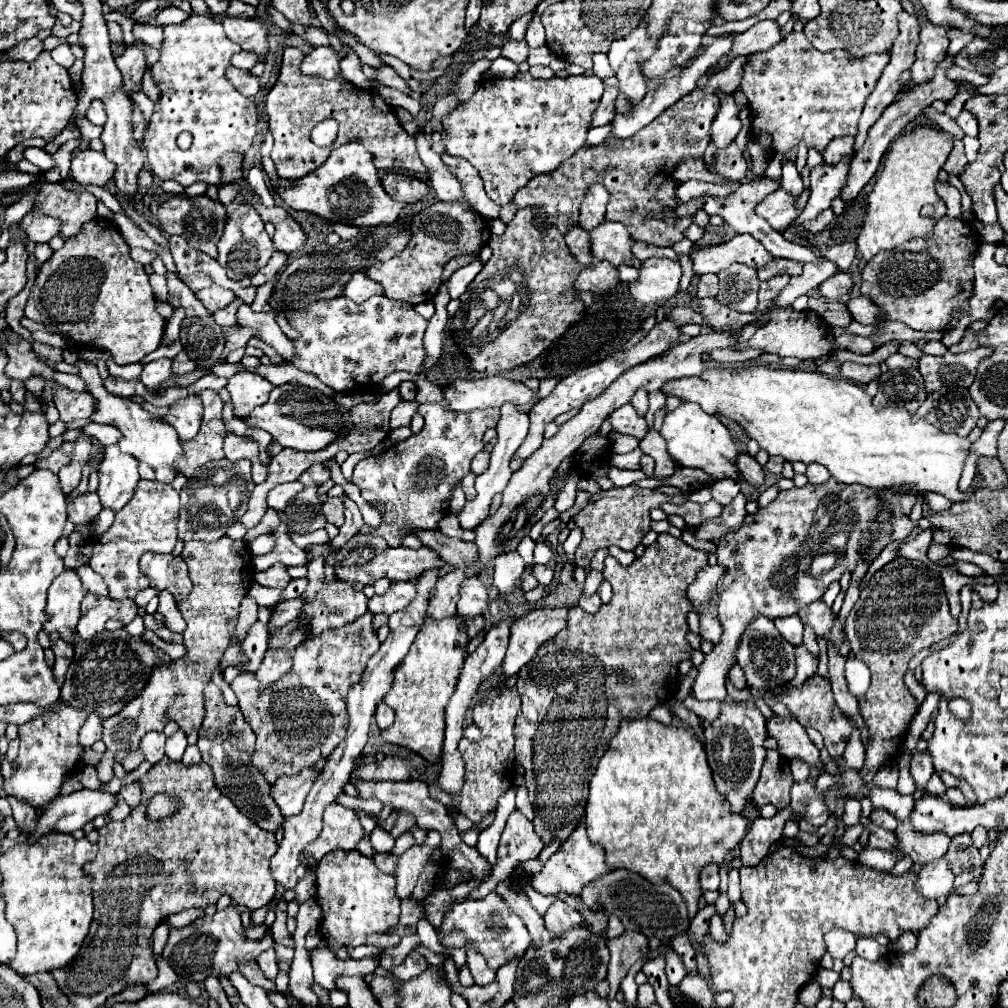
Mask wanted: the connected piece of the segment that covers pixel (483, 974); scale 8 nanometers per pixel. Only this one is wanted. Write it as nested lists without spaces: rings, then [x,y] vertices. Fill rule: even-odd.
[[[466,948],[466,954],[468,954],[468,968],[470,968],[470,972],[472,972],[474,982],[476,982],[478,986],[490,984],[490,982],[494,980],[496,972],[486,966],[484,958],[482,958],[474,948]]]

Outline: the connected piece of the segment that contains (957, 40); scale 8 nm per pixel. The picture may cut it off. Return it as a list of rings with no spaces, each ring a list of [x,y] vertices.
[[[952,28],[950,30],[950,48],[948,48],[948,54],[958,54],[970,40],[974,38],[974,32],[962,32],[958,28]]]

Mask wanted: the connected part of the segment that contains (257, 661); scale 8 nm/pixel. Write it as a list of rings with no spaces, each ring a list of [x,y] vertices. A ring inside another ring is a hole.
[[[256,620],[250,626],[250,630],[248,630],[248,634],[246,634],[244,642],[242,642],[242,650],[250,658],[250,662],[244,666],[244,670],[256,672],[260,668],[260,664],[262,664],[266,648],[268,648],[268,626],[264,622]]]

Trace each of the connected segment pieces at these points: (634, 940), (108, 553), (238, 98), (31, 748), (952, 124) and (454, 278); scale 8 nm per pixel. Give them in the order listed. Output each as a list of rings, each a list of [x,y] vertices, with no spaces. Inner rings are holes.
[[[624,930],[624,934],[620,934],[618,938],[608,940],[608,948],[612,958],[608,964],[606,980],[616,988],[628,974],[630,966],[644,956],[648,948],[648,938],[644,938],[644,934],[640,932]]]
[[[140,480],[130,504],[126,504],[126,508],[116,514],[114,524],[102,536],[92,540],[92,556],[88,566],[102,576],[108,586],[110,598],[134,598],[138,592],[150,586],[150,580],[142,576],[138,560],[148,550],[174,550],[178,538],[178,508],[178,492],[172,486]]]
[[[192,14],[186,22],[170,24],[164,28],[160,60],[150,68],[162,94],[160,94],[160,100],[156,102],[154,116],[144,134],[144,140],[142,140],[142,148],[146,150],[148,164],[160,180],[176,180],[182,186],[190,186],[190,184],[202,180],[206,184],[218,186],[222,180],[222,170],[218,166],[218,158],[226,152],[246,154],[248,148],[252,146],[252,140],[256,136],[256,124],[258,124],[256,100],[240,94],[232,86],[232,82],[226,78],[226,70],[230,68],[230,58],[234,56],[234,52],[240,52],[240,50],[242,50],[240,44],[234,44],[224,34],[220,20],[216,20],[208,14]],[[182,130],[188,130],[194,136],[194,142],[188,150],[180,150],[176,144],[176,138]]]
[[[72,706],[60,708],[52,716],[40,716],[20,726],[20,752],[16,758],[16,766],[12,768],[12,776],[4,780],[4,790],[8,796],[14,796],[18,802],[28,804],[32,808],[40,808],[52,800],[60,788],[64,778],[78,766],[82,746],[78,742],[78,732],[86,722],[88,712],[76,710]]]
[[[928,106],[928,108],[924,108],[924,112],[922,112],[934,126],[938,126],[938,128],[942,128],[944,132],[948,132],[948,134],[954,134],[958,140],[962,140],[964,138],[964,134],[962,134],[962,130],[956,126],[956,120],[952,120],[950,116],[946,116],[946,114],[940,114],[940,112],[936,112],[932,106]]]
[[[480,260],[472,262],[472,264],[468,264],[468,266],[460,268],[460,270],[456,270],[456,272],[450,276],[450,280],[448,280],[448,292],[450,292],[450,296],[452,296],[452,298],[460,298],[460,294],[468,288],[468,284],[476,278],[476,274],[478,274],[480,270],[482,270]]]

